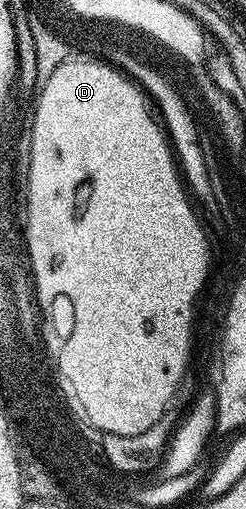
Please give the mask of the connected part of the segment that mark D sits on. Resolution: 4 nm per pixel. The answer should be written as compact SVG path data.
M69 60L54 69L50 80L39 87L39 94L36 112L31 115L32 151L26 217L26 243L28 260L31 262L31 277L38 284L38 294L49 304L55 303L58 297L68 298L69 304L72 305L72 331L66 336L63 335L62 354L58 361L67 389L71 390L72 396L78 400L85 419L102 433L138 436L138 432L146 432L146 428L150 428L150 424L158 421L165 410L173 405L179 382L189 369L188 357L192 354L194 332L188 328L188 302L192 302L192 294L201 297L204 281L208 278L208 235L197 211L192 211L192 206L180 187L182 178L178 173L169 139L161 123L156 118L157 123L152 119L152 114L148 111L149 99L132 78L103 60Z

